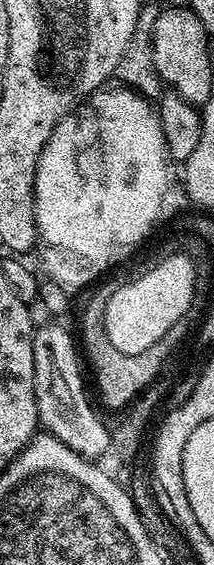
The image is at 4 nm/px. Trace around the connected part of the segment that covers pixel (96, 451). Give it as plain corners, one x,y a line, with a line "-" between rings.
64,323
41,325
33,332
34,343
34,395
40,416
40,425
66,447
89,459
100,459
109,452
112,435
109,426
92,410
88,393
84,390
86,373
78,352
78,341

